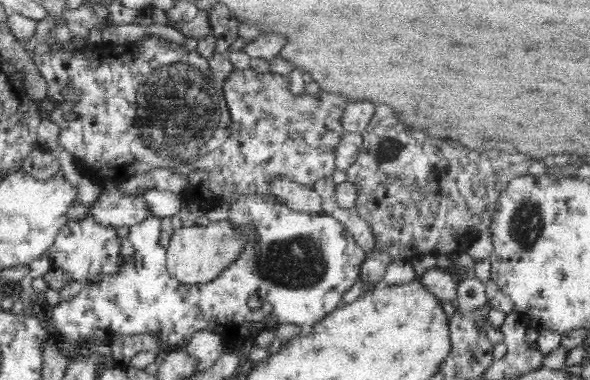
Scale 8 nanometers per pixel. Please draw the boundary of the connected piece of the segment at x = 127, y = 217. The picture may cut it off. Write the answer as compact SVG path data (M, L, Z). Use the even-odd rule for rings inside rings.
M120 190L103 191L90 208L88 216L98 225L120 228L143 222L151 214L146 199L142 195L127 195Z

